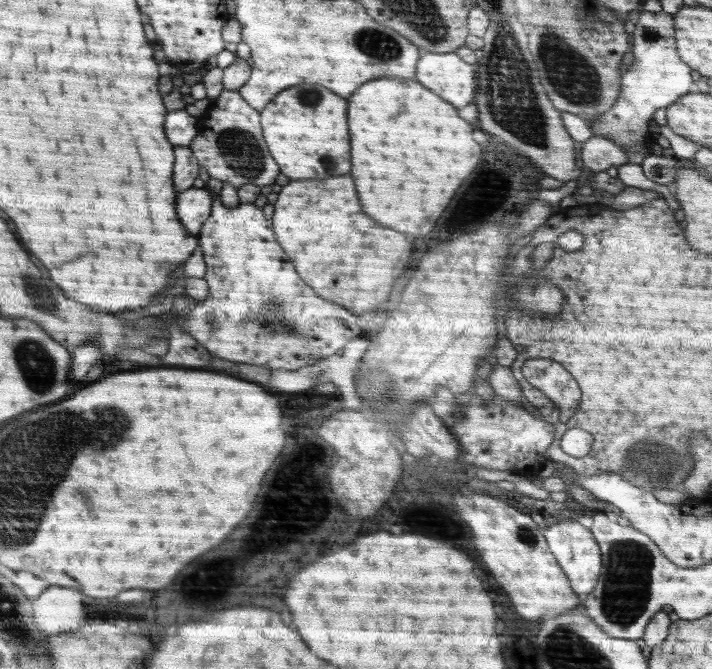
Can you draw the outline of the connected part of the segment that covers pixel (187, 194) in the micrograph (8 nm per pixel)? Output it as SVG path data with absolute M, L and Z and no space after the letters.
M207 187L190 188L180 194L176 200L176 214L180 216L180 224L188 228L188 232L198 235L203 223L211 218L212 196Z

